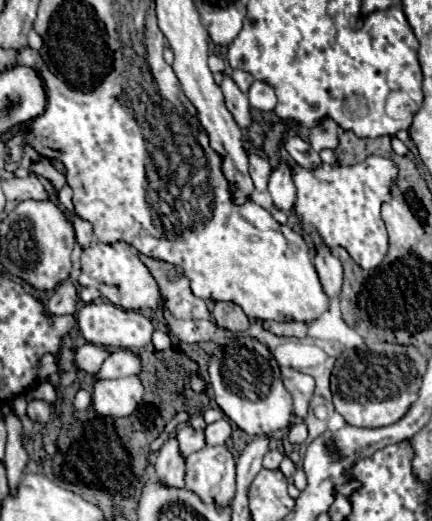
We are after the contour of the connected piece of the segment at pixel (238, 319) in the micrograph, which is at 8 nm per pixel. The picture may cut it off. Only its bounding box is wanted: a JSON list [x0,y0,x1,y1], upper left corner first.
[212,301,250,331]

